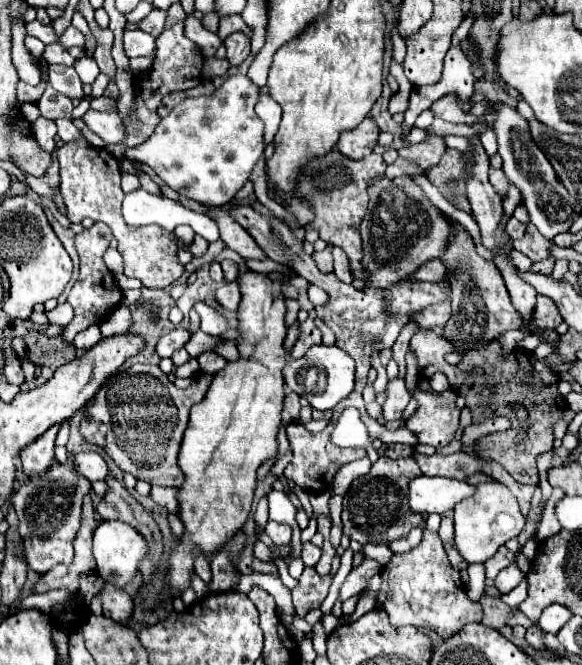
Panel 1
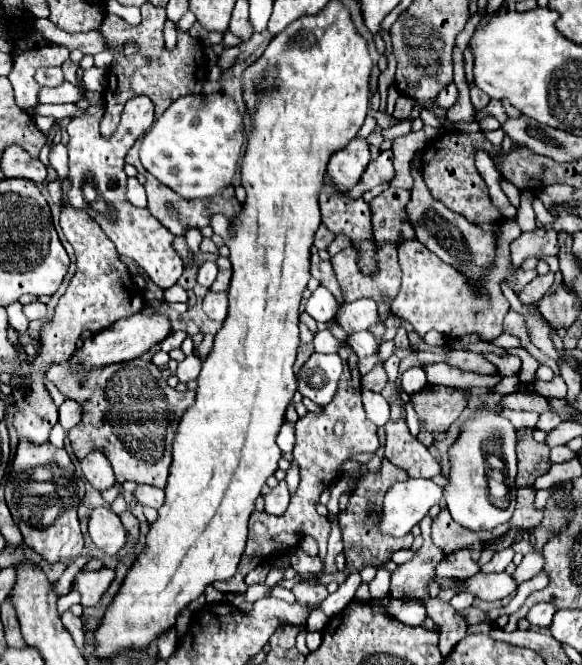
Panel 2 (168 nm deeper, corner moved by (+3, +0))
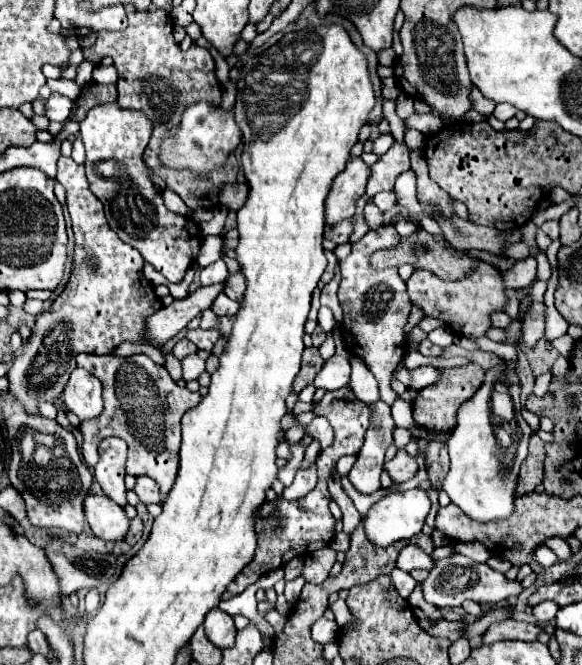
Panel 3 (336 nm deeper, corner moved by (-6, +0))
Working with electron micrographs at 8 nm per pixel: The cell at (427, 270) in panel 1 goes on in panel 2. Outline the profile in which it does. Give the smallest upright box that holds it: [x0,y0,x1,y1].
[392,219,522,341]

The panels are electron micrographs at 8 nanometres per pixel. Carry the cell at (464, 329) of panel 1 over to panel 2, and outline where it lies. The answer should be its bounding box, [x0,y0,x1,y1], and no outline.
[406,157,496,283]

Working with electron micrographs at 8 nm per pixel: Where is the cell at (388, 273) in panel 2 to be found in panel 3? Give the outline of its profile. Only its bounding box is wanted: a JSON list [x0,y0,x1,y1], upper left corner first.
[337,225,411,405]

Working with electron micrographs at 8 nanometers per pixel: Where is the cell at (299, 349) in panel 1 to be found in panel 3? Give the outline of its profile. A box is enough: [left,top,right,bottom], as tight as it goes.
[293,325,325,393]

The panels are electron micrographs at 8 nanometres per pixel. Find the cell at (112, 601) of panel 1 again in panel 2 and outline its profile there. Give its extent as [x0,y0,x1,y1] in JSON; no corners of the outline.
[74,569,114,607]

